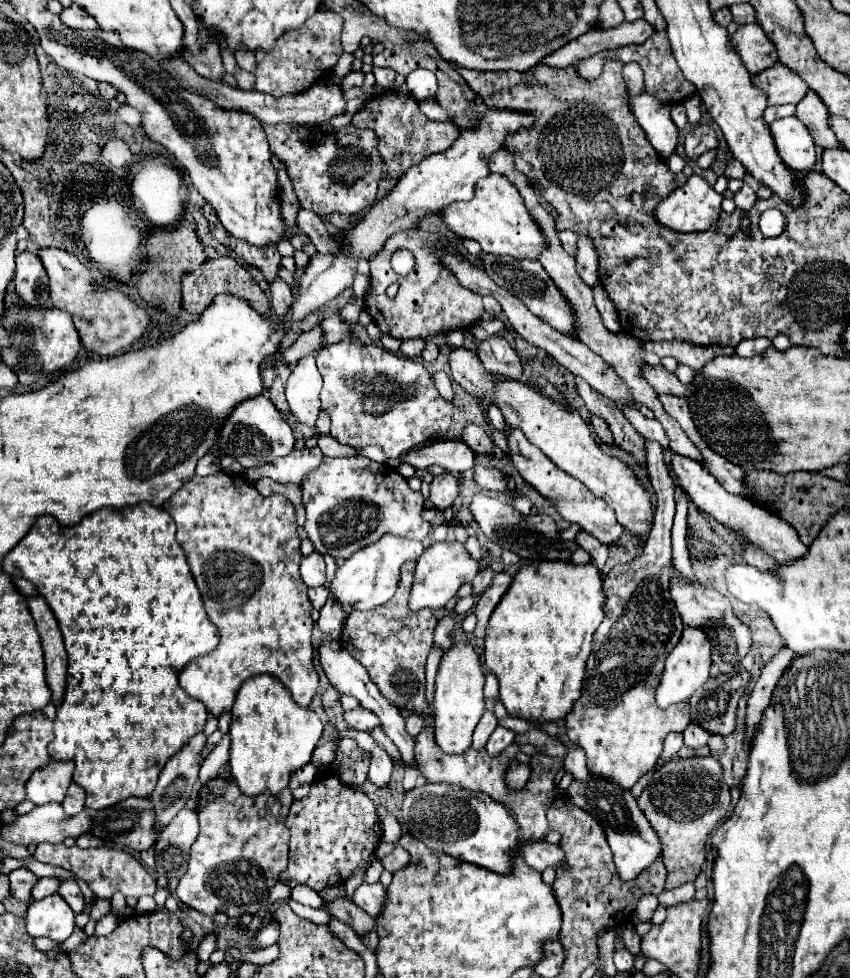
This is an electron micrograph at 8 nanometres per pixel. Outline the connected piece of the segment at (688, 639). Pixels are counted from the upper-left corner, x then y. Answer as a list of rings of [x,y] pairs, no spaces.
[[[685,628],[683,630],[679,644],[673,648],[673,652],[665,660],[661,682],[659,682],[659,688],[657,688],[657,704],[661,708],[689,700],[695,694],[695,690],[701,688],[709,680],[711,650],[713,650],[713,646],[707,640],[707,634],[703,634],[703,628]]]

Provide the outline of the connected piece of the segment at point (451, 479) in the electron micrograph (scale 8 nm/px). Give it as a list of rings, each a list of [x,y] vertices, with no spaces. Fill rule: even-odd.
[[[451,472],[445,474],[437,474],[431,482],[431,504],[439,510],[447,510],[453,506],[455,498],[459,494],[459,482]]]

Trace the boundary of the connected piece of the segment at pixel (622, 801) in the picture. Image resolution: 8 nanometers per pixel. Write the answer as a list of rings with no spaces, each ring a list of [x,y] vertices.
[[[573,780],[571,786],[567,788],[567,794],[573,804],[593,814],[605,828],[619,878],[631,880],[637,874],[641,874],[645,868],[663,858],[663,846],[659,844],[659,836],[655,836],[655,830],[651,828],[649,820],[643,816],[637,800],[631,796],[629,790],[619,788],[617,784],[605,780],[589,780],[589,782]]]

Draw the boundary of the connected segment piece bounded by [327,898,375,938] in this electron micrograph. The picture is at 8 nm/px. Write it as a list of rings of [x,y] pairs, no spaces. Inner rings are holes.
[[[339,898],[331,904],[327,904],[327,910],[333,918],[349,924],[357,936],[367,936],[371,930],[375,930],[375,920],[371,916],[367,916],[367,912],[363,912],[355,902],[347,900],[347,898]]]

